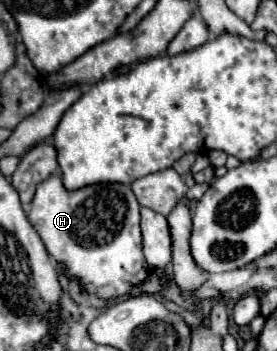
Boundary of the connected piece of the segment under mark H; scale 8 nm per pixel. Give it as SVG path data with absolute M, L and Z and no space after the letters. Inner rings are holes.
M53 172L45 182L41 182L41 186L37 186L33 208L27 214L27 218L33 224L33 228L39 232L47 252L55 256L59 264L65 264L65 272L77 276L89 292L95 292L101 298L107 300L125 298L125 294L133 286L145 282L145 278L149 278L151 274L141 246L139 202L129 184L107 182L107 184L91 184L79 190L67 190L63 186L61 174Z

